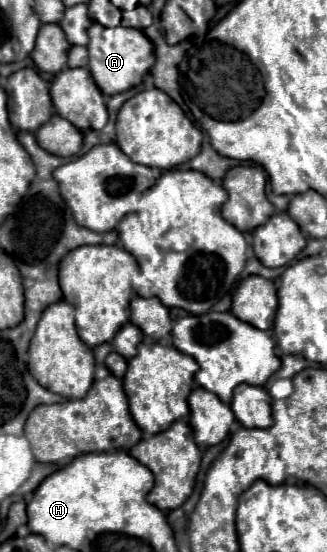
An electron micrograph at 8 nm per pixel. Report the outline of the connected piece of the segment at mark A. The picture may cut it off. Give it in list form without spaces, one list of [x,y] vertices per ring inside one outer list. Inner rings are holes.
[[[92,23],[92,27],[88,29],[88,37],[90,57],[88,69],[104,95],[116,95],[116,93],[122,93],[140,85],[144,75],[154,65],[154,59],[156,59],[154,45],[140,29],[132,29],[132,27],[108,29],[98,23]]]

